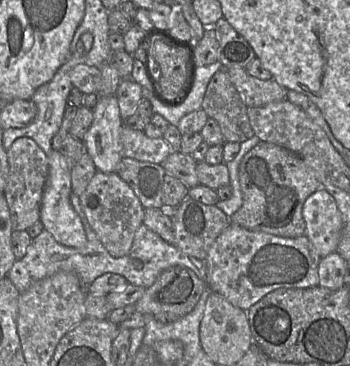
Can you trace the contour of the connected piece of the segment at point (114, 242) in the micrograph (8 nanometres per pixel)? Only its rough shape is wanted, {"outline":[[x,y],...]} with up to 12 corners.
{"outline":[[97,171],[79,196],[114,258],[129,253],[145,208],[116,172]]}

